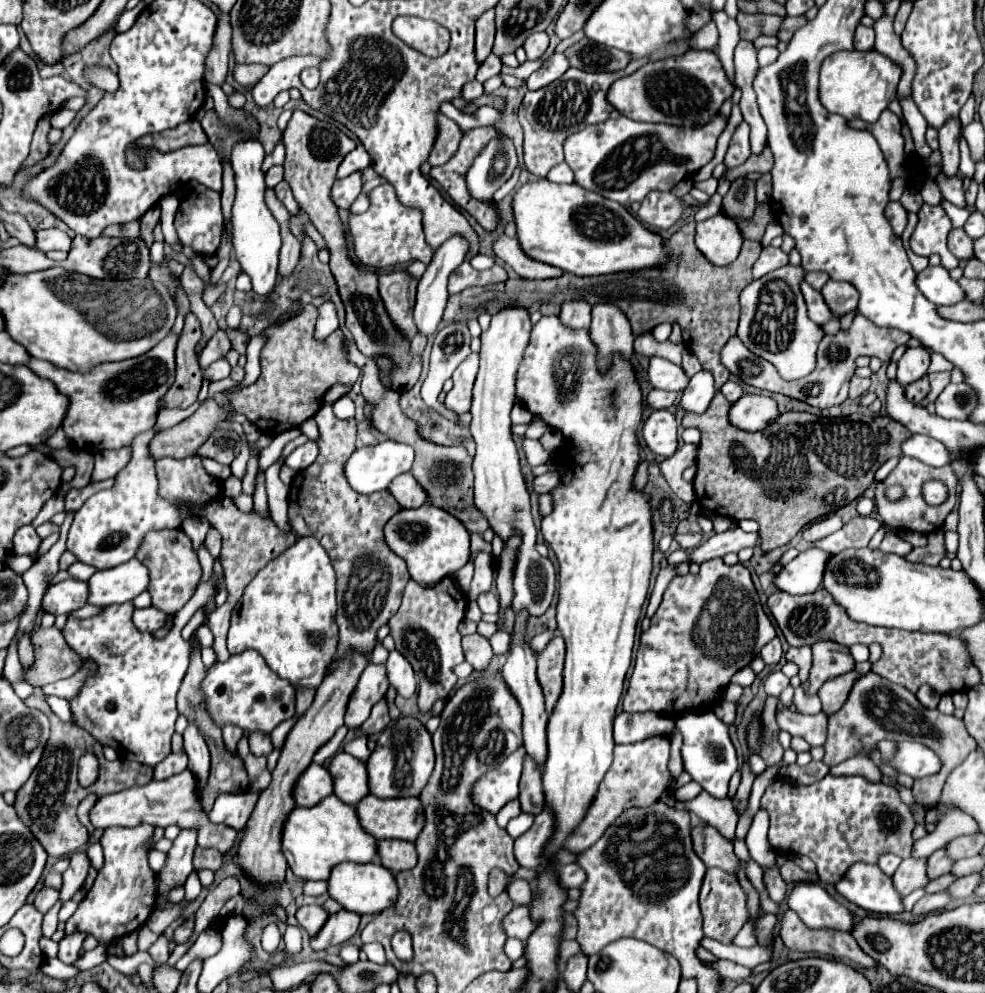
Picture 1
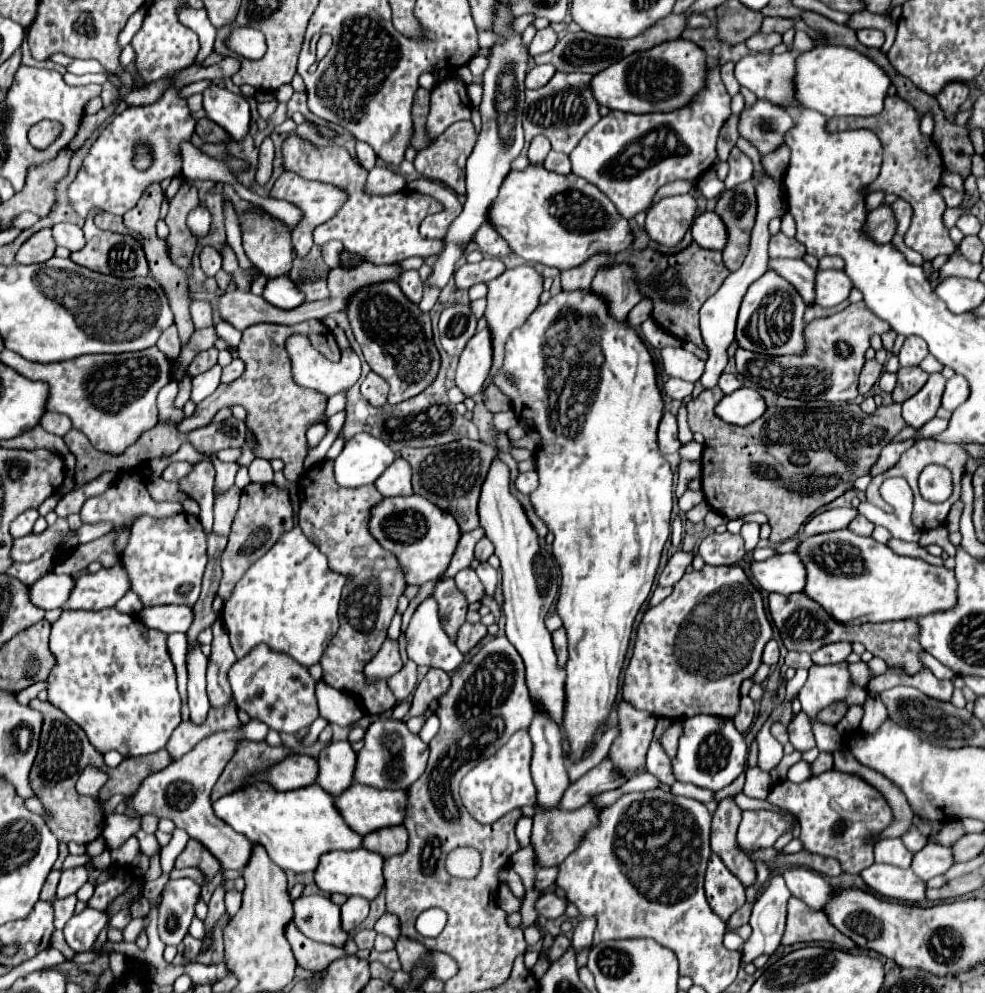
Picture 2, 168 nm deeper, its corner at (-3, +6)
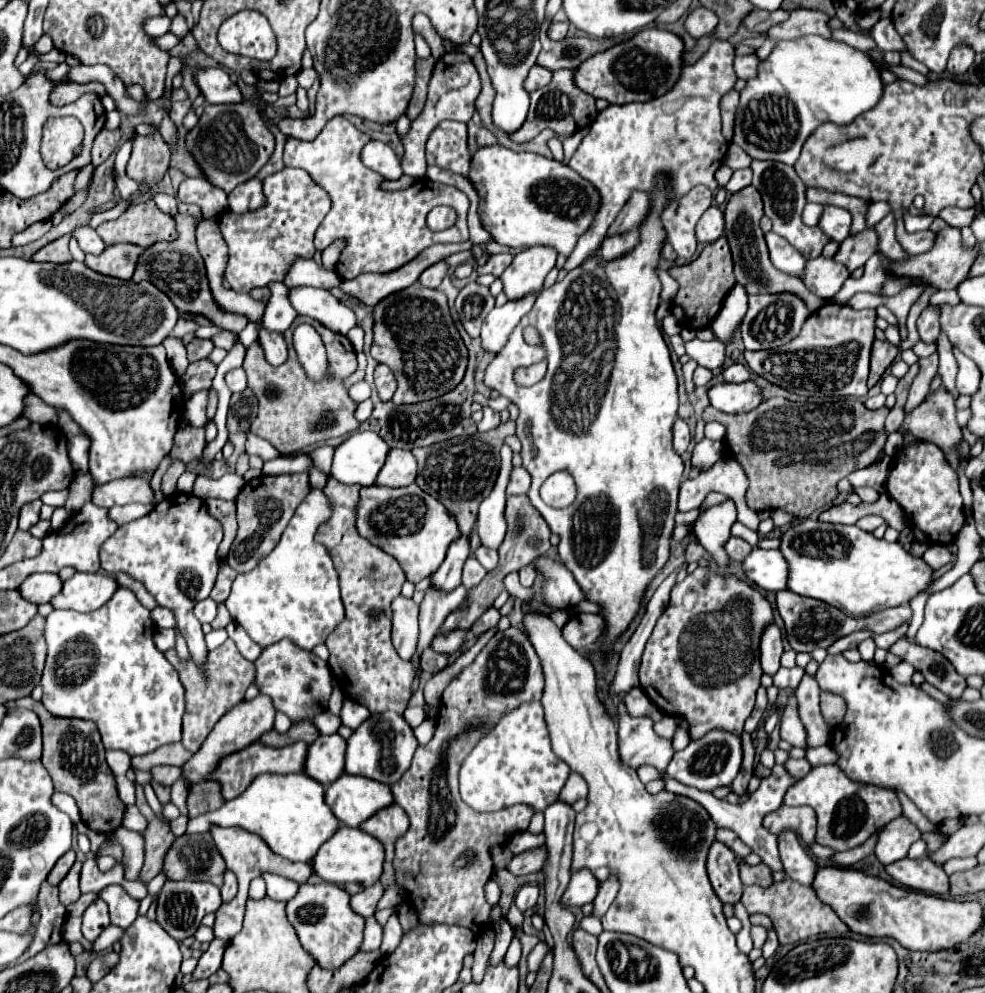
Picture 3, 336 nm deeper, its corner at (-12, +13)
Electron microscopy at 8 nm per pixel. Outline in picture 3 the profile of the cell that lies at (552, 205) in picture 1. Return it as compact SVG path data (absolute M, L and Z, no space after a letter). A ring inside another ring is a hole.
M501 145L483 147L473 155L468 178L479 193L479 216L499 245L553 247L569 257L583 233L587 233L601 207L599 189L569 165L537 153L515 153Z

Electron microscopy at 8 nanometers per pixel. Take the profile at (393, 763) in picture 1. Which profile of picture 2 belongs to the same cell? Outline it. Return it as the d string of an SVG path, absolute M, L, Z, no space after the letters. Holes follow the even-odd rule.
M384 718L376 720L368 726L364 734L364 746L356 754L356 770L354 770L354 782L366 784L372 788L386 788L386 790L408 790L416 778L426 768L428 762L428 744L424 744L416 734L408 730L408 726L400 720Z

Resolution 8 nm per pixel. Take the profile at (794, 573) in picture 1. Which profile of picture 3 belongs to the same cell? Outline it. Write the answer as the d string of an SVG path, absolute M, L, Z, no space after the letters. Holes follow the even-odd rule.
M755 547L743 561L747 579L751 579L759 589L779 591L787 589L789 563L779 549L759 549Z

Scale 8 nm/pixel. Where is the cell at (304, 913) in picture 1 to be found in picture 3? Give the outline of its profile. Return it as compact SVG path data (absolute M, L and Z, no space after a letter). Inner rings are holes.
M333 883L301 885L299 893L287 901L287 919L293 923L301 945L325 969L337 969L347 959L351 959L363 939L365 919L349 907L349 893Z

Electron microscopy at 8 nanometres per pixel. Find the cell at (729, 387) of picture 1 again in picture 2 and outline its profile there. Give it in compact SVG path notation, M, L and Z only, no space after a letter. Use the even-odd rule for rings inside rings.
M724 372L724 374L720 376L720 380L718 380L718 388L720 388L724 394L730 394L730 392L738 390L740 386L742 386L740 378L734 376L734 374L728 374L728 372Z

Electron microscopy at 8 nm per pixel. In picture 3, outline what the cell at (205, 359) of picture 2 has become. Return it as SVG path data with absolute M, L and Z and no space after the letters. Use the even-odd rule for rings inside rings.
M199 359L195 363L191 363L185 371L185 375L181 377L181 389L183 393L195 393L199 389L209 389L211 381L215 377L215 363L211 363L211 359Z

